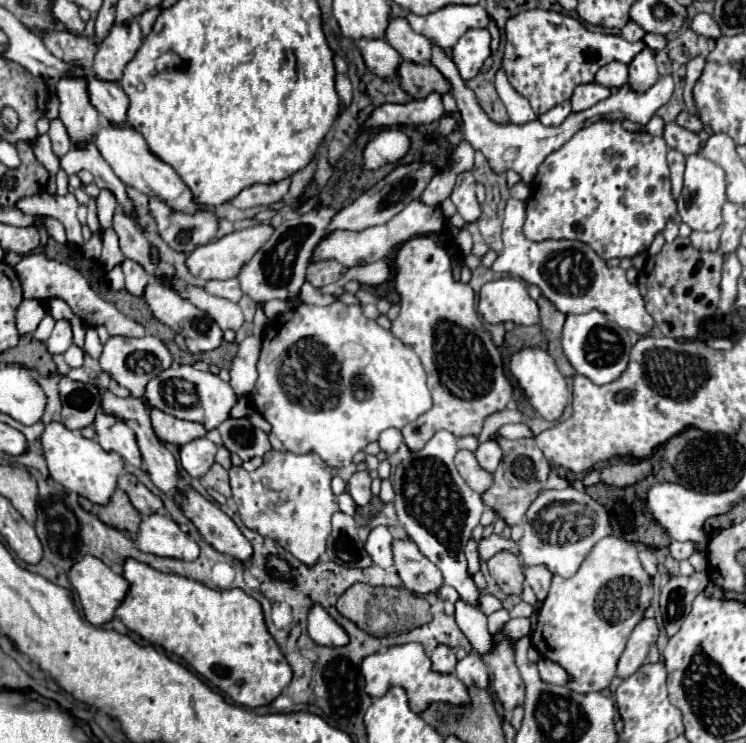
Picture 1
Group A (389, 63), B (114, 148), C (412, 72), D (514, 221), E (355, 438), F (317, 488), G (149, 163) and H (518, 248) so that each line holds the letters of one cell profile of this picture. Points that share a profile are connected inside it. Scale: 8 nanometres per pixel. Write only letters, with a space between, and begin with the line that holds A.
A
B G
C
D H
E
F

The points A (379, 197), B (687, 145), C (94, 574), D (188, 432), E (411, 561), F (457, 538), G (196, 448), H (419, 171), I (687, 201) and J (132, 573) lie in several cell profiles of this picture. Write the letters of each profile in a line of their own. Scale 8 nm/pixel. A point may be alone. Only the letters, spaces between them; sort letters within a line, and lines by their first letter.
A H
B
C
D
E
F
G
I
J

